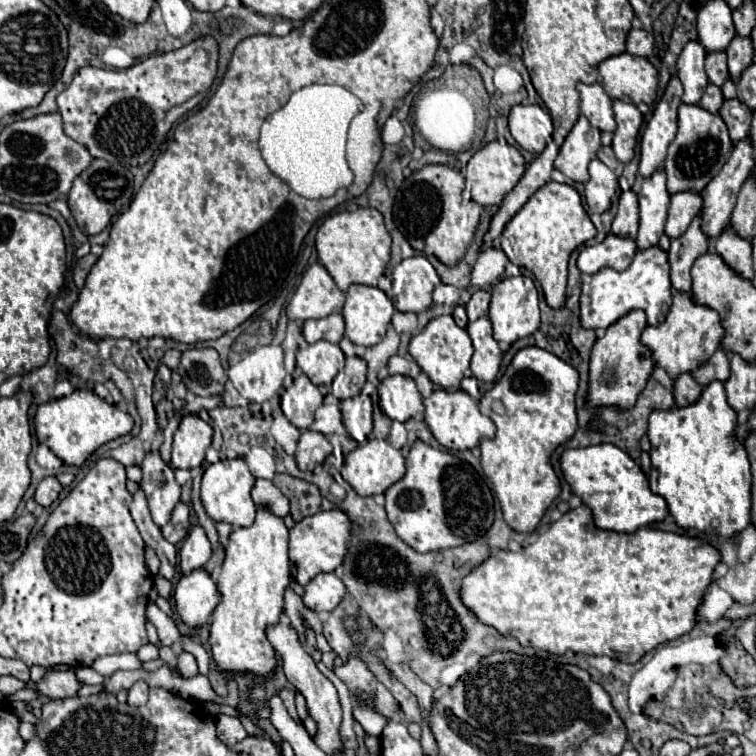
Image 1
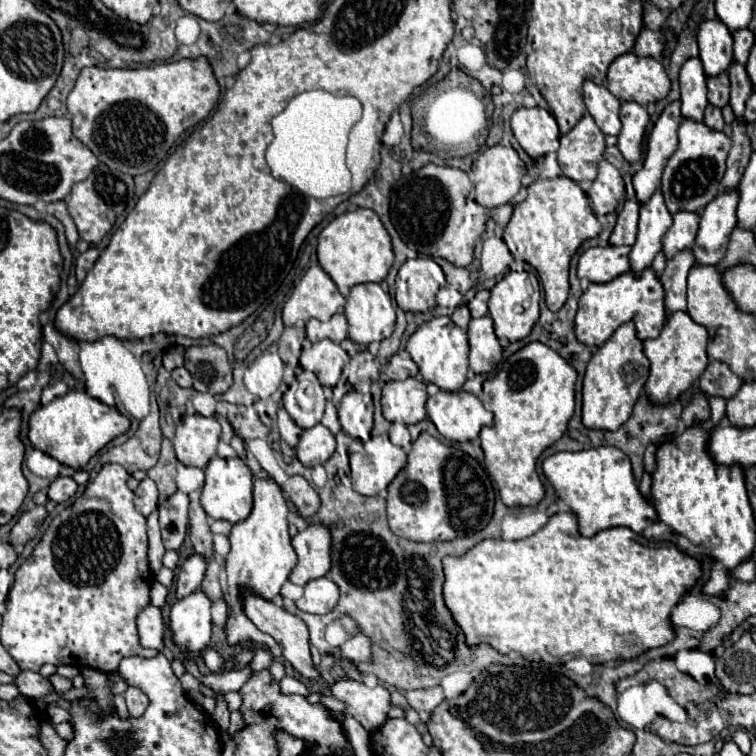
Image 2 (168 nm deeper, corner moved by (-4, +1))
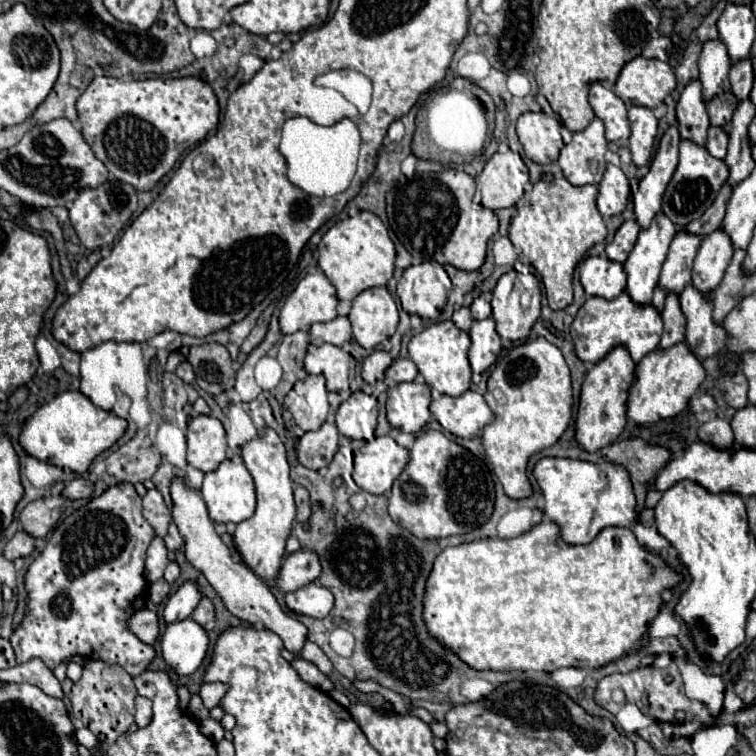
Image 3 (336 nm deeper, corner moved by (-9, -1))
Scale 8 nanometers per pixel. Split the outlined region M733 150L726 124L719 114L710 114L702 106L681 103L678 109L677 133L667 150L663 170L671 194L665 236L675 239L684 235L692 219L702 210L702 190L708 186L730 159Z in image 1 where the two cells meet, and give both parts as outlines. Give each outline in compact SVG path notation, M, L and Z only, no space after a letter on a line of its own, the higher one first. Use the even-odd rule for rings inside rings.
M681 103L677 133L669 145L663 166L668 192L671 195L685 191L701 194L730 159L731 150L730 135L719 114L710 114L700 105Z
M685 191L671 195L665 222L665 236L675 239L684 235L692 219L700 215L702 203L701 194Z

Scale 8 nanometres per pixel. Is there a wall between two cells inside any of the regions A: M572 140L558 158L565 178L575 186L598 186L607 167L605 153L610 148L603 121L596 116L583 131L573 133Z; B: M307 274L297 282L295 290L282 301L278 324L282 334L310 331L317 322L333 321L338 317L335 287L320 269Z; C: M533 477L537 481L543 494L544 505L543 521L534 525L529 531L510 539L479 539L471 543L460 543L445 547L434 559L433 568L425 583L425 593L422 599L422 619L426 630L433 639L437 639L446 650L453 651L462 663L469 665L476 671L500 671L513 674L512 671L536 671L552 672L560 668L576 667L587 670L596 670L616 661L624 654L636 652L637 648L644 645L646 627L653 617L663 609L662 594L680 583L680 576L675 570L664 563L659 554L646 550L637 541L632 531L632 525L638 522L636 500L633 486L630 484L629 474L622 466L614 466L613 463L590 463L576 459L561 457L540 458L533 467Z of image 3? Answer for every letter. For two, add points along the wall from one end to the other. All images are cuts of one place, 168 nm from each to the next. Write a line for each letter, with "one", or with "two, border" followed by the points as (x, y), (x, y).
A: one
B: one
C: two, border (543, 520), (553, 522), (558, 536), (568, 544), (586, 544), (605, 526), (631, 528)

